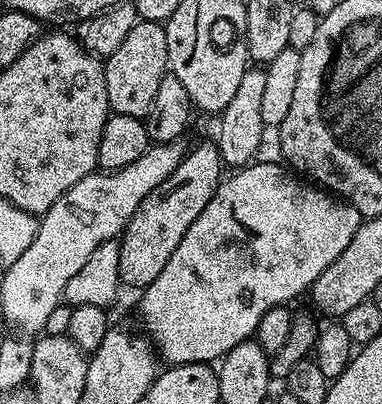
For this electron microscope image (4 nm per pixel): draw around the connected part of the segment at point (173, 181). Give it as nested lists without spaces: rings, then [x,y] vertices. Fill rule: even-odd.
[[[215,141],[204,142],[201,146],[196,146],[185,153],[184,158],[138,204],[134,216],[128,221],[128,227],[124,230],[119,239],[120,255],[118,256],[118,268],[120,269],[120,280],[125,287],[137,286],[143,288],[153,282],[166,268],[166,260],[170,260],[170,252],[178,248],[182,236],[186,236],[186,231],[190,229],[190,224],[198,220],[202,213],[202,208],[210,204],[210,196],[220,187],[222,181],[222,163],[220,161],[220,148]]]

